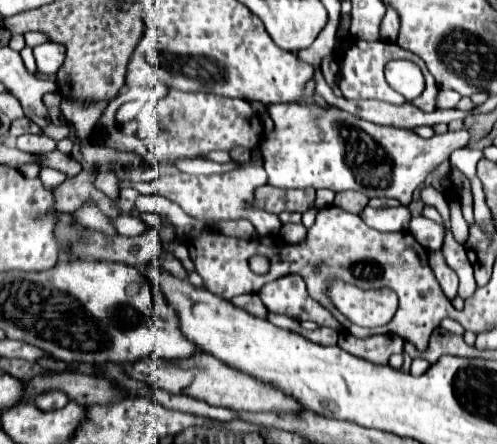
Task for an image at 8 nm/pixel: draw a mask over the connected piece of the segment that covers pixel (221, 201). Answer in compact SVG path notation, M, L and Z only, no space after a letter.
M243 166L239 170L227 172L227 174L215 174L215 176L191 176L191 174L173 174L173 176L159 176L153 182L141 184L141 190L145 194L159 194L165 196L171 202L177 202L189 216L209 222L209 220L235 220L235 218L247 218L257 234L261 236L275 236L281 228L281 222L275 214L251 208L251 200L255 190L267 183L267 173L259 166Z

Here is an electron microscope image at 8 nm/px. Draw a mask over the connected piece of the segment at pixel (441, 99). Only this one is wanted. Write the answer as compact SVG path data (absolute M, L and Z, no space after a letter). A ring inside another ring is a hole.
M453 90L437 92L437 108L453 108L459 100L461 100L461 96L457 92L453 92Z

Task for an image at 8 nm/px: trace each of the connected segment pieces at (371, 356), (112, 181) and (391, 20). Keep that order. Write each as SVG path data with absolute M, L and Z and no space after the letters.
M349 332L339 334L339 348L363 360L371 360L373 364L387 364L391 354L403 352L403 346L405 342L397 334L383 334L373 338L355 338L349 336Z
M101 172L95 178L95 188L114 199L119 196L118 178L114 172Z
M389 6L387 8L387 14L385 14L383 22L381 22L381 38L385 42L395 42L397 36L399 36L399 26L401 26L399 14Z

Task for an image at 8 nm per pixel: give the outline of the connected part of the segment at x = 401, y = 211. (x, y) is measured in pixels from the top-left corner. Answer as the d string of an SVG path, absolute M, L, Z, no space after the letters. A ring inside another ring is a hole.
M405 206L399 208L365 208L361 212L361 218L367 226L381 230L381 232L407 232L411 214Z

